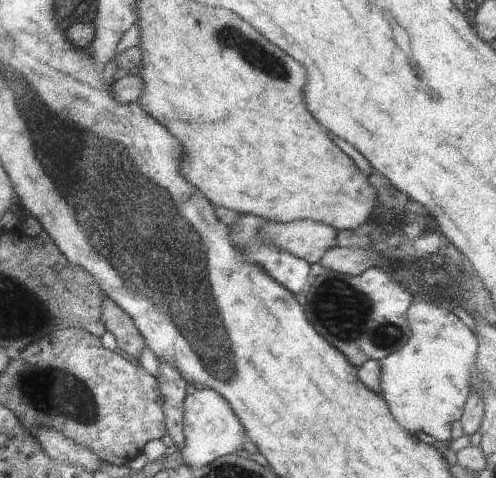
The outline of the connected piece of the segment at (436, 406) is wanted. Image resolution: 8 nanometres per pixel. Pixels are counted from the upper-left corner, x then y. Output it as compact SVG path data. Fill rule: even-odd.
M415 298L408 308L407 321L410 324L411 339L391 355L384 356L379 361L380 366L380 398L392 404L395 419L404 428L414 432L426 432L436 440L450 438L450 414L452 422L462 418L464 402L468 396L470 386L470 370L476 360L476 336L470 328L456 316L450 307L442 308L434 302L422 298Z

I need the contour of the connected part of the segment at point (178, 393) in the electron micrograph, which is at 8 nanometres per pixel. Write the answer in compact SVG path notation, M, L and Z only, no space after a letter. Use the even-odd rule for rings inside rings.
M157 358L159 372L156 380L160 380L160 398L163 413L167 416L168 434L178 448L184 446L184 429L182 422L186 416L186 396L188 396L187 380L184 380L179 369L168 364L166 360Z

